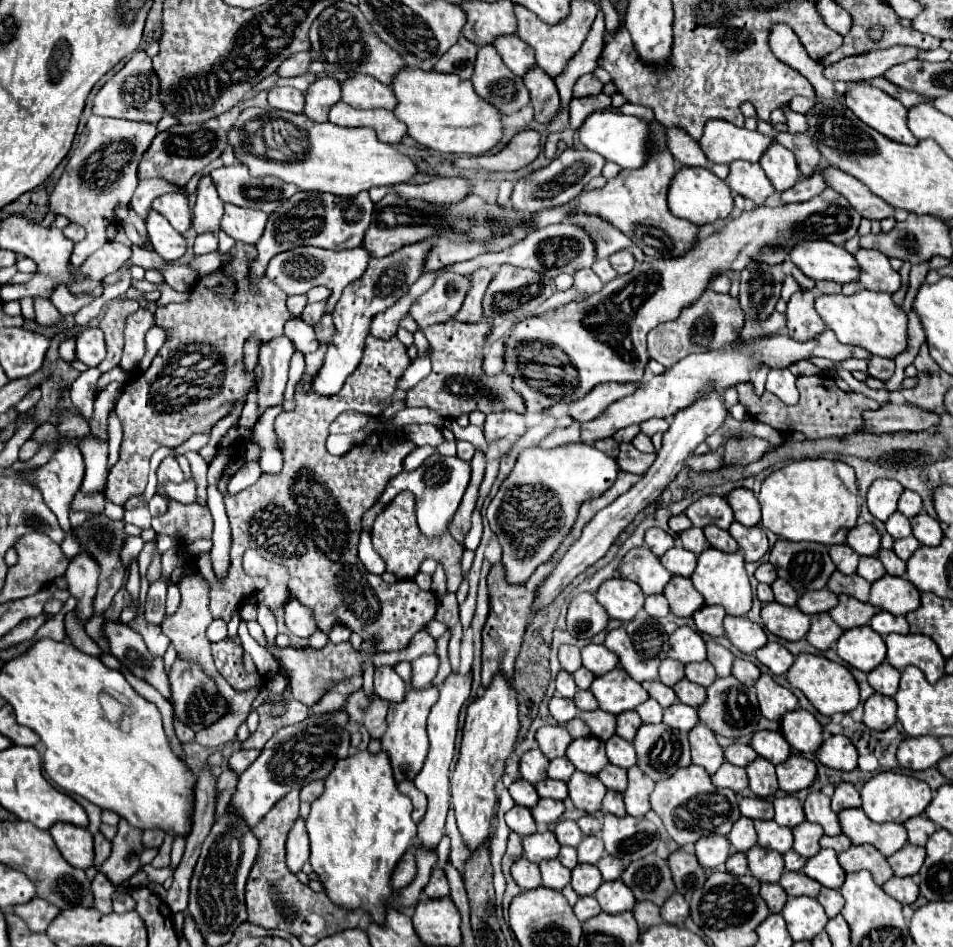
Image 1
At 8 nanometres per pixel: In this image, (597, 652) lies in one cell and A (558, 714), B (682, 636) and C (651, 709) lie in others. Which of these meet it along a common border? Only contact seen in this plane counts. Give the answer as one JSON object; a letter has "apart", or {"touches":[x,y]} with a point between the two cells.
{"A":"apart","B":"apart","C":"apart"}

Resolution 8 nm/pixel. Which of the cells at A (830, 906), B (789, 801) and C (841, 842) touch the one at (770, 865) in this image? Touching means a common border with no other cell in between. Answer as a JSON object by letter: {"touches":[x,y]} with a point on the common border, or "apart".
{"A":"apart","B":"apart","C":"apart"}

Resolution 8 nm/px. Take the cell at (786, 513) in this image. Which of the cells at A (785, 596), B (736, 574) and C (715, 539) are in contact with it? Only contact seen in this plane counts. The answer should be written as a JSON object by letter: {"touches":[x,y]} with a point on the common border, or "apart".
{"A":"apart","B":"apart","C":"apart"}

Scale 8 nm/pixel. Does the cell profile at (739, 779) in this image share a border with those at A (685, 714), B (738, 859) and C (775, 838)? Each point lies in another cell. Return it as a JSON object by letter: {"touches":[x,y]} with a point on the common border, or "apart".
{"A":"apart","B":"apart","C":"apart"}

